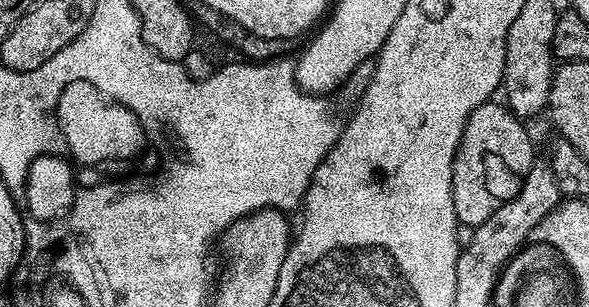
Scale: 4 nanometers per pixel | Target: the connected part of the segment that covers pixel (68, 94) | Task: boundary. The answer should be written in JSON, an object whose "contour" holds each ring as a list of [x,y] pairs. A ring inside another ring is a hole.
{"contour":[[[79,77],[71,81],[59,95],[56,102],[56,123],[69,156],[81,166],[99,166],[108,161],[122,161],[134,156],[137,158],[148,141],[137,112],[121,102],[110,100]],[[72,129],[78,131],[78,139],[82,141],[78,151],[72,141],[69,141],[70,135],[74,135]]]}

